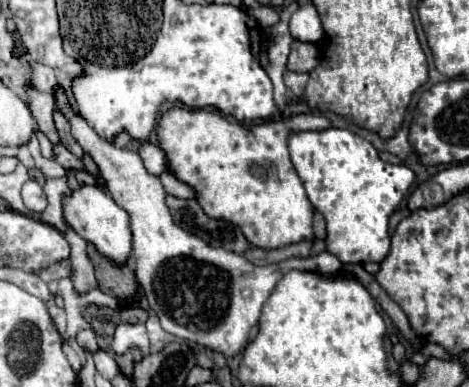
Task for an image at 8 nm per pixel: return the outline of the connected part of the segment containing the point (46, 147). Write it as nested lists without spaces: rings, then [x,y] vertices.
[[[37,131],[35,133],[37,135],[37,139],[39,139],[39,143],[41,143],[41,153],[43,153],[43,157],[45,159],[53,159],[55,161],[55,151],[53,151],[53,143],[41,133],[41,131]]]

